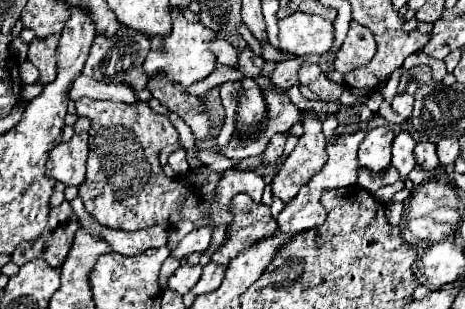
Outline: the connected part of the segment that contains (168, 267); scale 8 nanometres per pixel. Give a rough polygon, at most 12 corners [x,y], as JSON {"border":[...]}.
{"border":[[175,257],[163,263],[159,285],[167,289],[167,279],[181,263]]}

